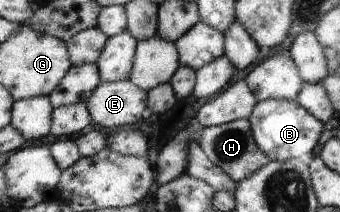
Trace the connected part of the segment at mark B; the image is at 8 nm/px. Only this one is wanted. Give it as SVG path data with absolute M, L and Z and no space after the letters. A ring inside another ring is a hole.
M266 99L259 101L250 118L254 141L270 161L287 161L287 158L300 159L309 154L323 132L323 122L313 117L297 100Z

